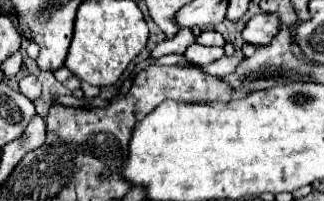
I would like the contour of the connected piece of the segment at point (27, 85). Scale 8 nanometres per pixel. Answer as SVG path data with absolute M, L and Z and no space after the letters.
M29 74L29 76L25 76L25 78L19 80L19 90L21 90L21 94L25 94L29 100L37 100L39 94L41 94L41 82L39 82L33 74Z

